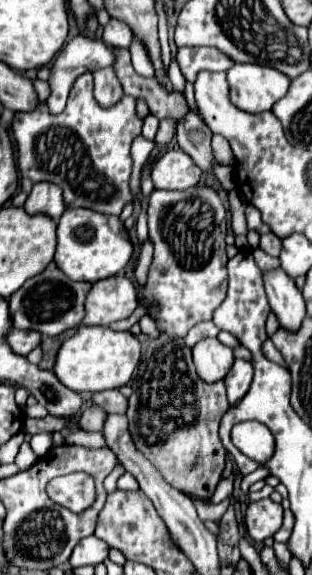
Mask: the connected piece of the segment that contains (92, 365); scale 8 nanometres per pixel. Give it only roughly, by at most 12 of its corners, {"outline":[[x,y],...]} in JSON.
{"outline":[[79,325],[53,373],[71,391],[129,383],[141,343]]}

